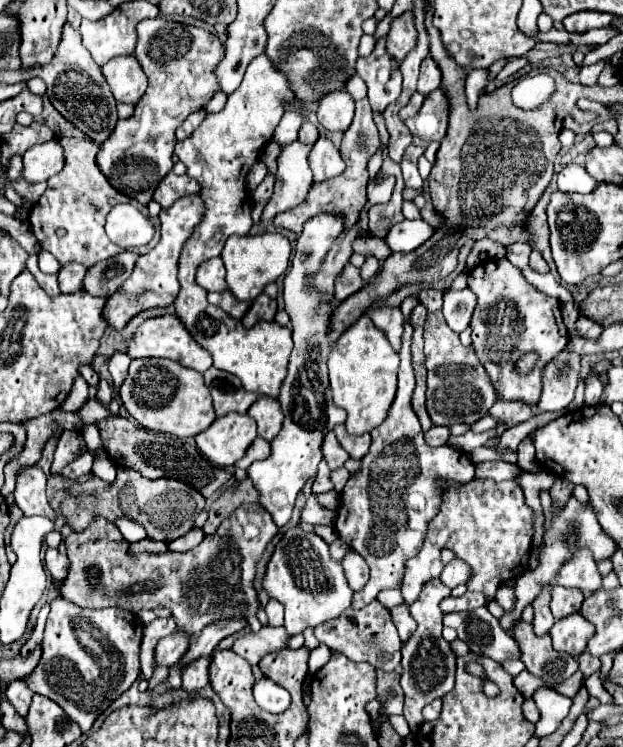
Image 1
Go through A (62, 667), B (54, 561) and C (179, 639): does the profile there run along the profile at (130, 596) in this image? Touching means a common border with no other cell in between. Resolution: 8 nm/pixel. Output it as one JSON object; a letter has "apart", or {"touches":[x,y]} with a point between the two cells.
{"A":{"touches":[97,608]},"B":{"touches":[68,566]},"C":{"touches":[185,631]}}

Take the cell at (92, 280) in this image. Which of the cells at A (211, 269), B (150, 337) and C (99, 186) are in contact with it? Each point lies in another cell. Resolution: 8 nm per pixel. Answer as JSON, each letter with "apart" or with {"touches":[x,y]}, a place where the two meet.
{"A":"apart","B":"apart","C":{"touches":[105,259]}}

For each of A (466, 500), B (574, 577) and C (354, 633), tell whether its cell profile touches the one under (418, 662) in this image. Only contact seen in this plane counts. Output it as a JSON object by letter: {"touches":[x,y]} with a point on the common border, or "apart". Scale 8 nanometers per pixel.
{"A":{"touches":[422,587]},"B":"apart","C":{"touches":[400,657]}}

